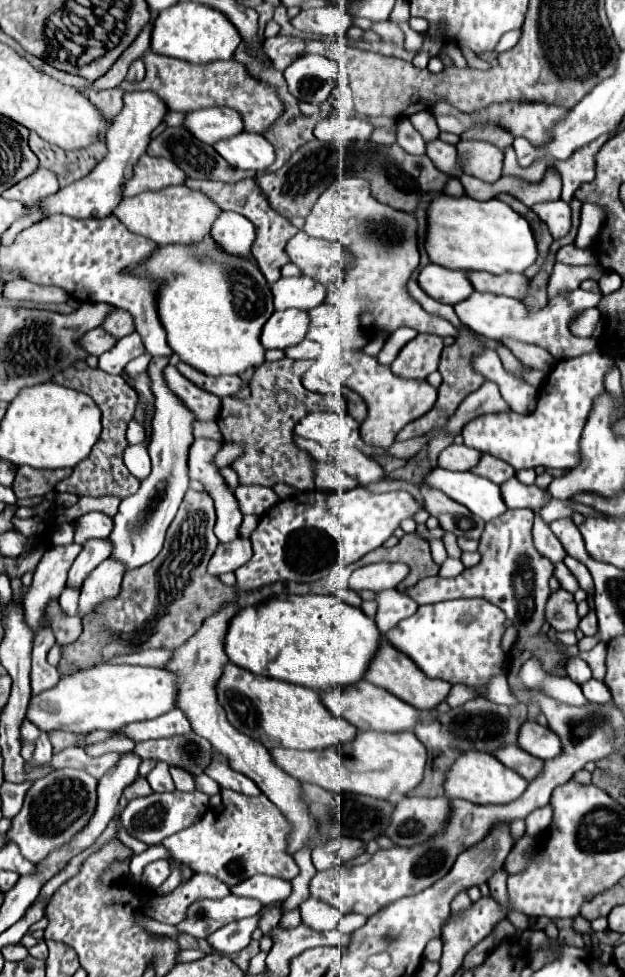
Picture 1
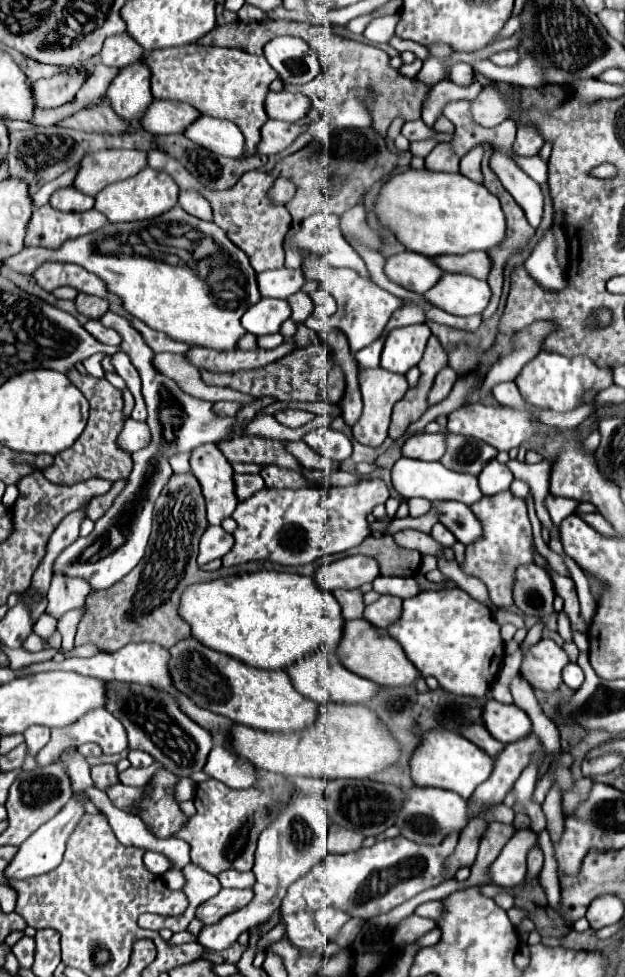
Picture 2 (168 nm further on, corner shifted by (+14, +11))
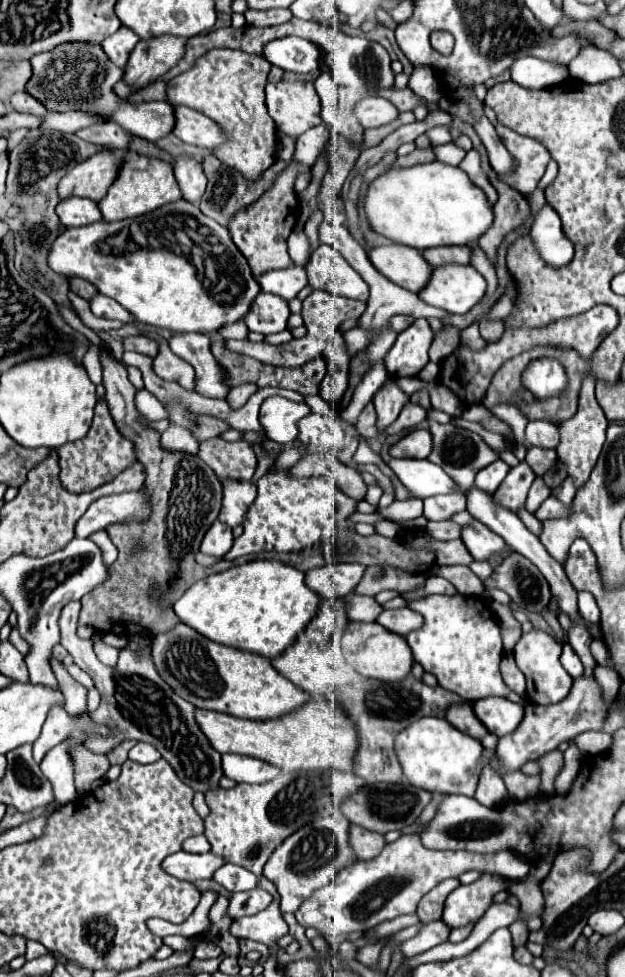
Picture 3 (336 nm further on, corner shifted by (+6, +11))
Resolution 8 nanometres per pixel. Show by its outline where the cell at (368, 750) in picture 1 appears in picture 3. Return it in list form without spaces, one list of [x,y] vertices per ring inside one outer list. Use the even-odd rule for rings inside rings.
[[[309,701],[305,703],[305,707],[299,707],[291,715],[273,721],[247,721],[207,709],[197,709],[195,719],[219,753],[257,757],[265,763],[279,767],[283,773],[299,769],[355,771],[359,735],[353,719],[341,707],[341,703],[331,705],[329,701]]]

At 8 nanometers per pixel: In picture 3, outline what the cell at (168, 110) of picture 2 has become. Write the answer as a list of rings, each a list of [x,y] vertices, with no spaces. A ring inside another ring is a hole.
[[[63,43],[49,53],[31,57],[33,77],[27,83],[27,91],[37,97],[49,111],[71,111],[81,109],[97,115],[105,115],[119,123],[127,133],[157,141],[169,135],[175,127],[175,107],[167,101],[149,101],[131,105],[113,95],[113,85],[123,77],[123,69],[113,65],[99,45],[85,43]]]

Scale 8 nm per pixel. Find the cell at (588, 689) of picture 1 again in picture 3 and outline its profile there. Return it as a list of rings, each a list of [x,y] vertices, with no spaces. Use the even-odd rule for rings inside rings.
[[[565,643],[563,645],[563,655],[561,655],[561,665],[565,667],[565,671],[573,677],[573,679],[577,679],[577,677],[581,677],[583,675],[583,663],[579,661],[579,657],[577,657],[577,653],[569,647],[569,643]]]

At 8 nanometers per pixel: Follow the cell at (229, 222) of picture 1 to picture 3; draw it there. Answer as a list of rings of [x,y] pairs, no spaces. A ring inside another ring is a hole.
[[[177,157],[175,161],[177,163],[173,163],[173,169],[175,169],[175,177],[177,177],[179,189],[183,193],[183,199],[193,205],[199,205],[201,195],[205,193],[205,185],[207,185],[201,163],[197,163],[189,157]]]

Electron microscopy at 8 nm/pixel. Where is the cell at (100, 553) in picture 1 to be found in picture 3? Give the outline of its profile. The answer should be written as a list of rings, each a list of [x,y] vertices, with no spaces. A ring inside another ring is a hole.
[[[71,601],[63,607],[59,617],[59,629],[61,629],[61,645],[73,655],[73,661],[91,675],[95,681],[97,691],[101,693],[101,705],[97,711],[91,713],[91,721],[95,725],[107,725],[111,735],[109,737],[97,737],[89,735],[89,741],[85,747],[93,753],[107,753],[125,739],[145,741],[151,743],[163,759],[175,769],[179,779],[189,785],[193,791],[209,791],[219,785],[219,779],[223,777],[221,771],[221,755],[211,747],[205,733],[199,729],[195,721],[195,707],[193,703],[187,703],[181,699],[159,675],[153,667],[151,659],[133,657],[127,649],[123,649],[121,661],[115,667],[105,667],[93,653],[93,645],[89,641],[81,641],[77,637],[77,619],[79,619],[81,603]]]

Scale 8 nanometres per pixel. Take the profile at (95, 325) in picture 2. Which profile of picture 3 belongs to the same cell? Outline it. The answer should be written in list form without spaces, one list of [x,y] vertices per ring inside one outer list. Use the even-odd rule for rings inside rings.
[[[143,335],[125,337],[125,339],[123,339],[123,347],[129,349],[129,351],[137,351],[137,353],[149,355],[149,357],[155,357],[155,355],[157,355],[157,343],[155,343],[153,339],[143,337]]]

